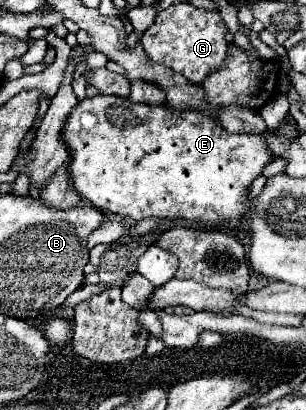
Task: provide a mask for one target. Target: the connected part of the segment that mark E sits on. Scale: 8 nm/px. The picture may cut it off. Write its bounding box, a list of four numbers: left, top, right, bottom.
[61,96,273,226]

